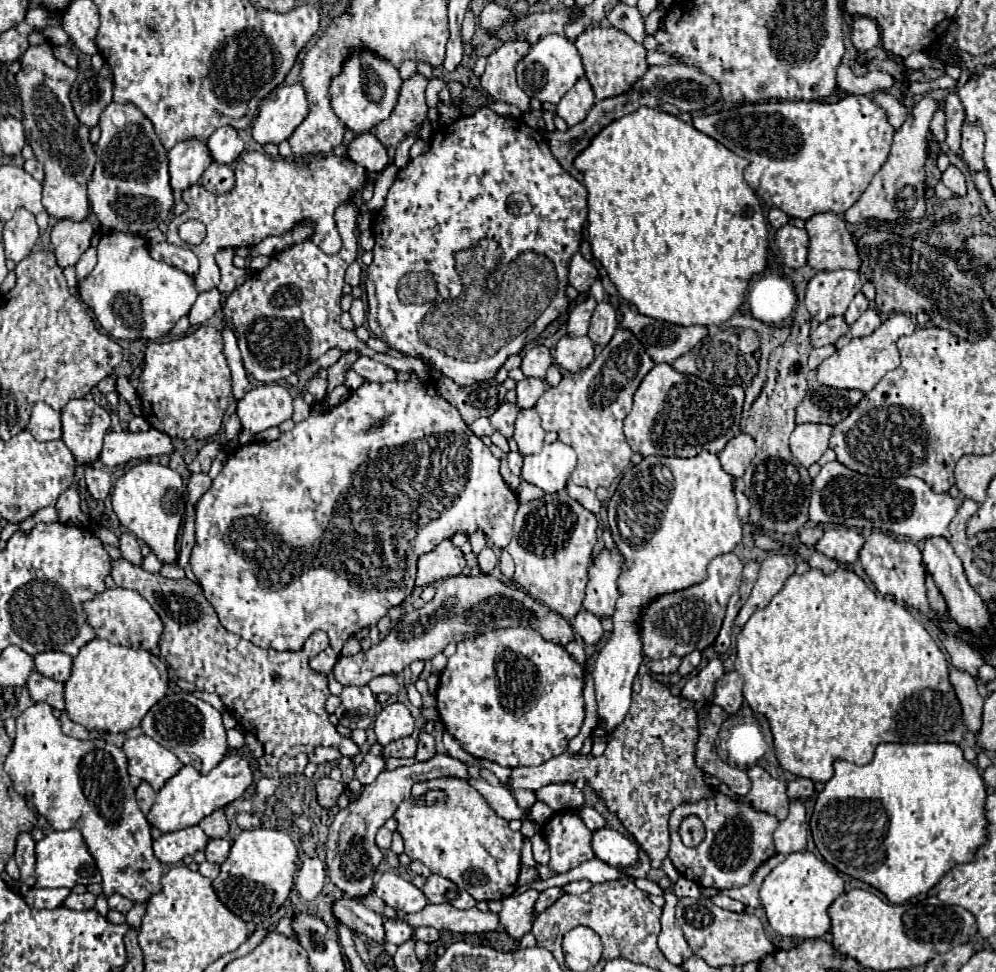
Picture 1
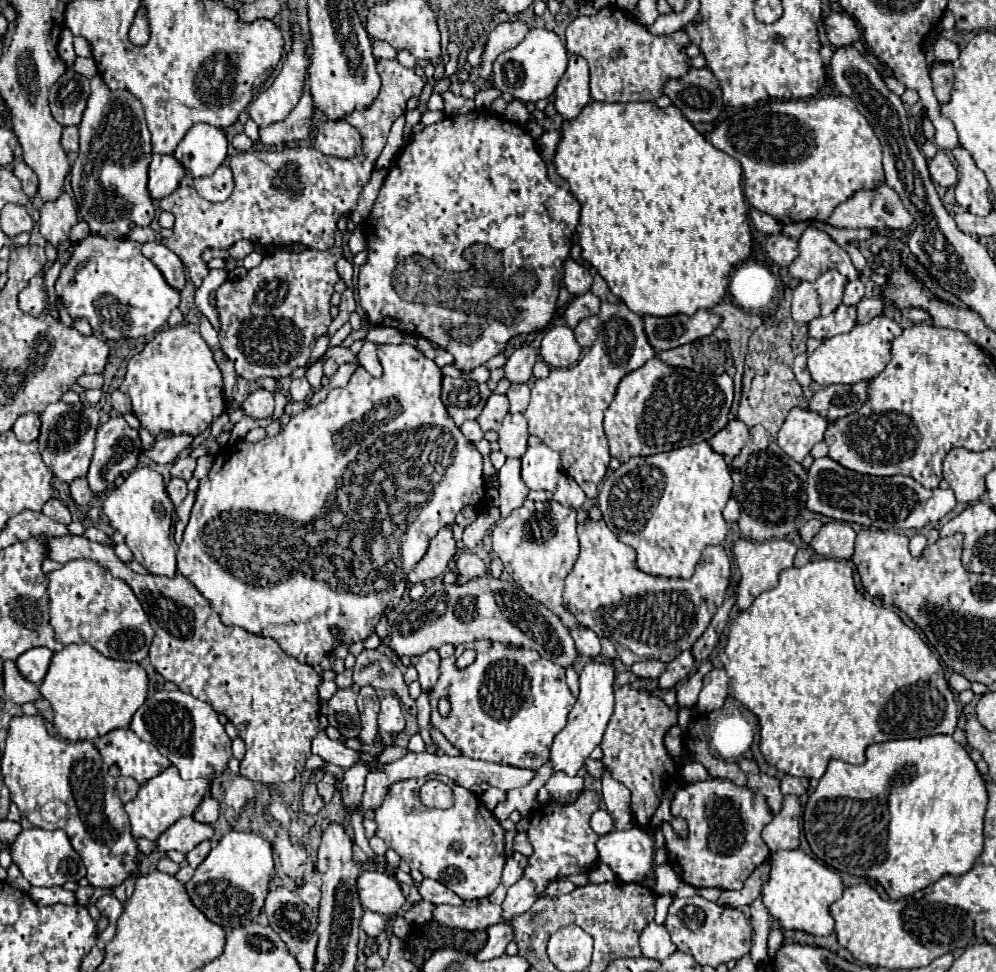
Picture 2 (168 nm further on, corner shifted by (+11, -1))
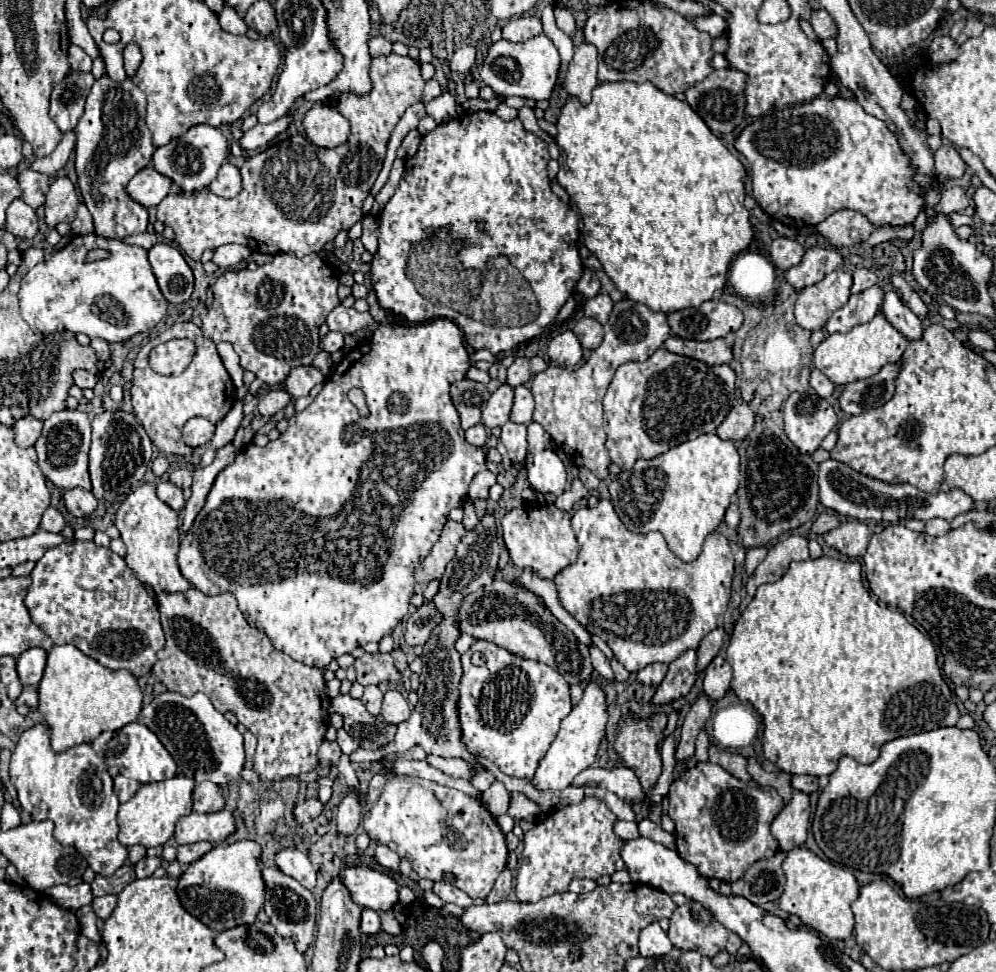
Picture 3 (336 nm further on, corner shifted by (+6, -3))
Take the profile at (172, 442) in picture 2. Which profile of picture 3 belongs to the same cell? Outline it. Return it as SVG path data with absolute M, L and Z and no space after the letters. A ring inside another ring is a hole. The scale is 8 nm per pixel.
M190 418L184 426L184 444L190 448L206 446L214 436L214 428L216 426L204 418Z

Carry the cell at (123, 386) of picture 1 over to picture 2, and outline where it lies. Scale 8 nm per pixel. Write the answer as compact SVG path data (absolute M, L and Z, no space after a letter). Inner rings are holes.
M115 390L115 392L111 394L111 404L113 404L113 408L115 408L119 414L131 412L131 400L129 400L121 390Z

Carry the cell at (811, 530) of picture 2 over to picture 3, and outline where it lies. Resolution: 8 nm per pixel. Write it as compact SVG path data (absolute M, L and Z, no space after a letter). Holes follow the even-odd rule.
M820 514L816 520L814 520L814 524L812 524L812 532L814 534L824 534L824 532L828 532L828 530L834 530L834 528L838 528L840 526L840 520L838 520L838 516L834 516L834 514Z

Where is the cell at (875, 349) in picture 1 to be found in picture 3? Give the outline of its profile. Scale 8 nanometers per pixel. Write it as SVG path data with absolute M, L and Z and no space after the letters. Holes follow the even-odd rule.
M876 314L868 324L854 326L848 334L830 334L816 350L814 350L814 366L830 378L836 386L850 384L854 380L874 376L882 366L898 362L908 346L908 340L882 316Z

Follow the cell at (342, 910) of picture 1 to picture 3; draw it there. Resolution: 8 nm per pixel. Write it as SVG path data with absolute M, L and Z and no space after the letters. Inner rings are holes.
M294 848L280 850L276 854L276 864L286 876L290 876L290 878L298 880L302 886L306 886L306 890L316 888L316 870L304 852L294 850Z

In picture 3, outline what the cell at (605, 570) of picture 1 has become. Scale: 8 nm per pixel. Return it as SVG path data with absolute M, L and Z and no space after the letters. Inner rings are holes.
M600 500L594 508L580 508L572 516L572 528L580 544L578 560L572 566L564 568L554 580L562 606L588 632L600 636L628 672L638 672L654 662L670 664L690 648L698 648L698 670L704 670L720 652L726 634L722 624L730 602L730 586L734 578L734 556L728 546L728 538L720 532L710 534L704 540L700 556L694 562L686 564L668 550L660 532L630 532L618 520L610 500Z

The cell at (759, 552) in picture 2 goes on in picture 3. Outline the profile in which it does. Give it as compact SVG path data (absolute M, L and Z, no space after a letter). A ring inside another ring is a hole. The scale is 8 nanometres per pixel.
M786 536L780 542L776 542L772 548L768 548L766 558L760 562L756 572L748 578L746 590L752 598L762 584L770 584L782 578L782 574L788 570L790 562L804 562L808 560L808 540L802 536Z

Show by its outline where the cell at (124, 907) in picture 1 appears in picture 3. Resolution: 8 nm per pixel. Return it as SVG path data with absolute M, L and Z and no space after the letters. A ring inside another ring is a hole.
M106 894L106 896L94 898L92 906L94 906L96 916L102 918L102 920L106 920L106 918L110 918L110 914L112 914L114 908L116 908L116 896L114 896L114 894Z

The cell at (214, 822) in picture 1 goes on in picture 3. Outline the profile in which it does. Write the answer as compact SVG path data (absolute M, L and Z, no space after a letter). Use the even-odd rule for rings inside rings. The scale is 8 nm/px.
M198 782L194 788L194 810L208 814L224 808L224 796L212 782Z

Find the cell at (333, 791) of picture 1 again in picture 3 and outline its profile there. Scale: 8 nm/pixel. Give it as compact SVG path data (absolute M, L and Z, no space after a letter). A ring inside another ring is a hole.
M308 798L304 804L298 804L294 808L294 816L296 816L296 820L300 824L306 824L306 822L318 818L322 814L322 808L324 806L322 806L322 802L318 798Z

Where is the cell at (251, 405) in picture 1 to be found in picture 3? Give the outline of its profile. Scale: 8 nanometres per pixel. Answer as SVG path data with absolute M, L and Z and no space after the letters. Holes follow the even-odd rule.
M272 390L266 396L260 398L258 402L258 412L262 416L274 416L276 412L280 412L282 408L286 408L286 404L290 402L290 394L288 392L280 392L280 390Z

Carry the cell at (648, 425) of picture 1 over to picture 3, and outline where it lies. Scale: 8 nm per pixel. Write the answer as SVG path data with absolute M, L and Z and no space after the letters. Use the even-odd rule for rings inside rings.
M664 348L656 350L644 362L628 362L622 364L604 396L604 428L606 428L606 448L610 452L610 460L620 466L620 470L630 470L640 458L656 458L666 450L690 440L700 434L712 434L724 422L726 414L734 406L736 374L730 366L706 366L698 360L676 356L666 352Z

